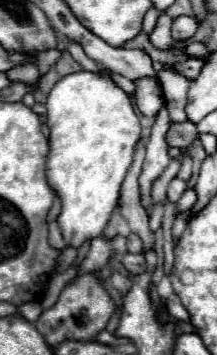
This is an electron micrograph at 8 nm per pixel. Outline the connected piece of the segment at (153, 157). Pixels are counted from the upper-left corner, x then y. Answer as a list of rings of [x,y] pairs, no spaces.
[[[162,106],[158,116],[156,116],[156,122],[152,126],[152,134],[150,134],[150,140],[146,144],[146,160],[144,160],[144,168],[142,168],[142,174],[140,174],[140,192],[142,192],[142,206],[148,210],[150,208],[150,186],[152,182],[164,172],[164,168],[168,166],[170,162],[170,156],[168,156],[168,142],[166,142],[166,134],[172,126],[172,120],[170,120],[170,114],[168,114],[168,108]]]

